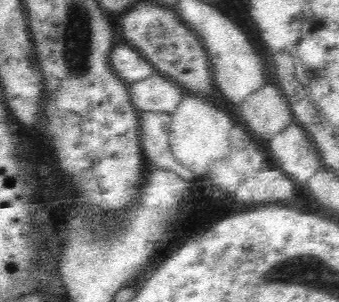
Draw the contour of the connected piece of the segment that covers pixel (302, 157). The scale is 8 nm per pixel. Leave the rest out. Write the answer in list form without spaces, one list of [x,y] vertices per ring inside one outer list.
[[[294,124],[276,134],[264,146],[279,164],[278,168],[292,181],[306,183],[322,168],[318,166],[321,160],[314,144],[306,132]]]

